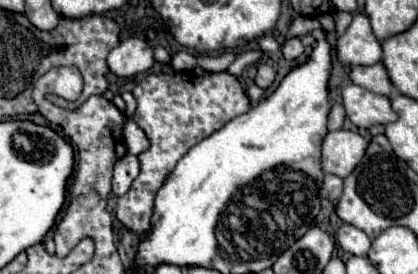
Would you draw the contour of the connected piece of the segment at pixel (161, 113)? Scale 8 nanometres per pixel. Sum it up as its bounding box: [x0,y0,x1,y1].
[109,73,251,233]

